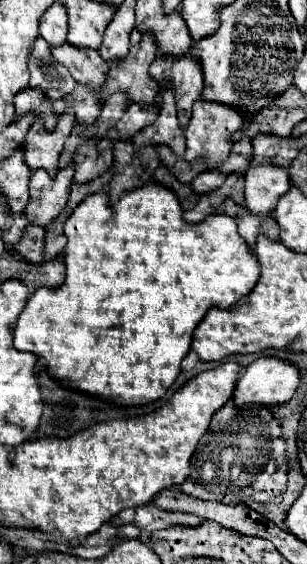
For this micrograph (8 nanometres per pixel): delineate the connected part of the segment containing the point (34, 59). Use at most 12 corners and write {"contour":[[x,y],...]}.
{"contour":[[37,37],[29,57],[29,87],[51,99],[73,93],[75,79],[51,61]]}

